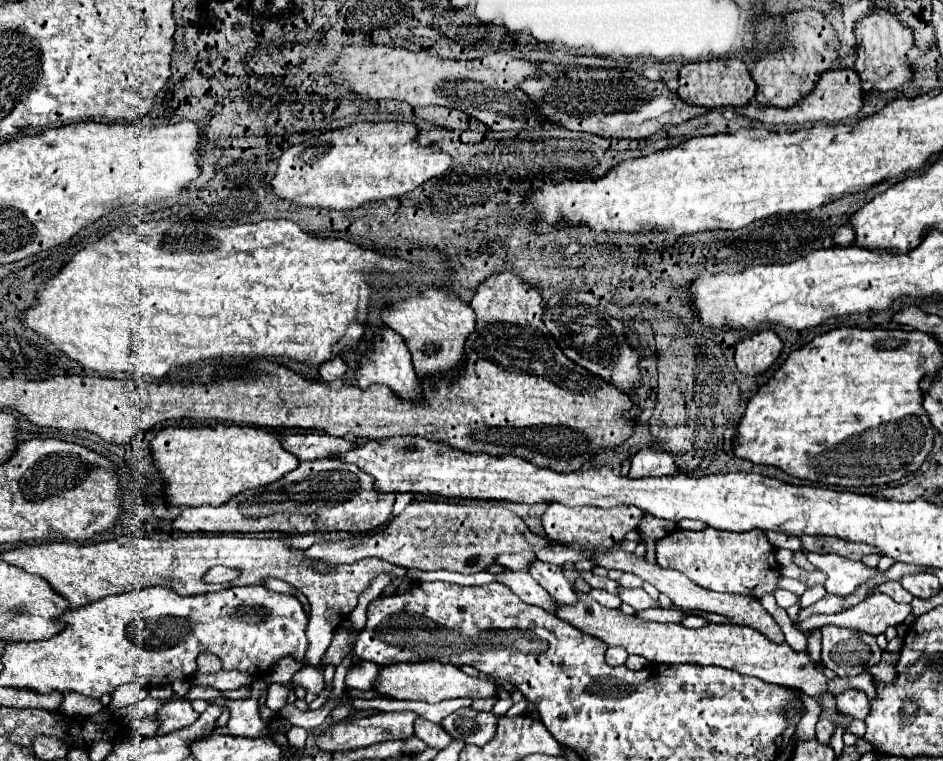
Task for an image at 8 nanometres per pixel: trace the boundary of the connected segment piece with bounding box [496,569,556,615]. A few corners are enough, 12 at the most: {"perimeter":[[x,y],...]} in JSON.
{"perimeter":[[510,571],[496,581],[554,615],[554,601],[530,573]]}

